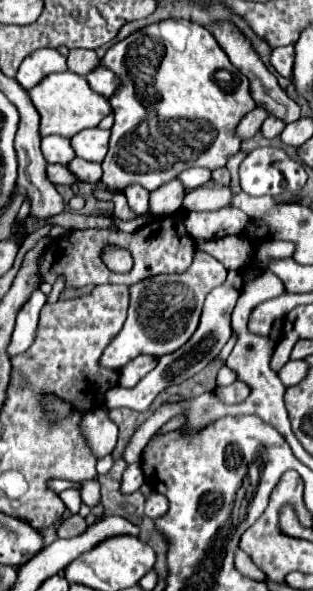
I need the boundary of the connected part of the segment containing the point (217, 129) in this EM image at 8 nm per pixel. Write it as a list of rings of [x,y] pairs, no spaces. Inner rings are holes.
[[[183,18],[149,24],[129,34],[125,40],[113,44],[101,58],[101,66],[117,72],[121,80],[121,86],[109,98],[109,104],[115,114],[115,124],[111,128],[109,152],[103,160],[103,176],[101,176],[103,186],[113,190],[123,190],[131,184],[141,184],[147,190],[157,190],[159,186],[167,184],[179,172],[191,166],[203,166],[207,170],[223,168],[229,156],[239,152],[241,142],[233,136],[233,128],[237,126],[237,120],[241,120],[241,116],[245,116],[255,108],[255,102],[249,96],[249,80],[241,72],[237,72],[237,68],[233,68],[221,46],[213,40],[213,34],[201,24]],[[195,98],[207,100],[207,102],[199,102],[199,118],[201,118],[199,140],[195,134]],[[219,98],[227,100],[227,104],[217,106],[215,100]]]

